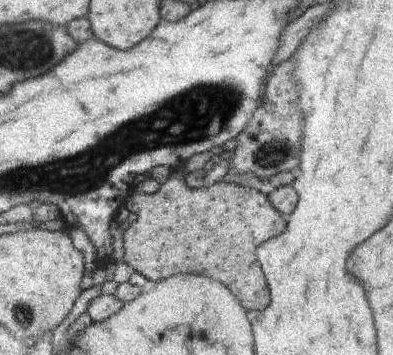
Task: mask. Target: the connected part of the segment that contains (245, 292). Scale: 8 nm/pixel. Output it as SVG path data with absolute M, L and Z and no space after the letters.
M174 170L168 181L159 184L153 194L132 191L127 197L124 206L131 212L132 218L127 230L123 232L125 262L155 282L178 273L210 275L214 279L220 279L222 283L228 283L228 287L232 287L232 291L240 295L240 301L244 303L244 307L248 307L248 311L266 309L270 305L270 289L258 263L256 249L260 243L286 231L284 217L274 209L271 199L257 189L224 182L206 189L190 189L184 182L185 174L184 170Z

